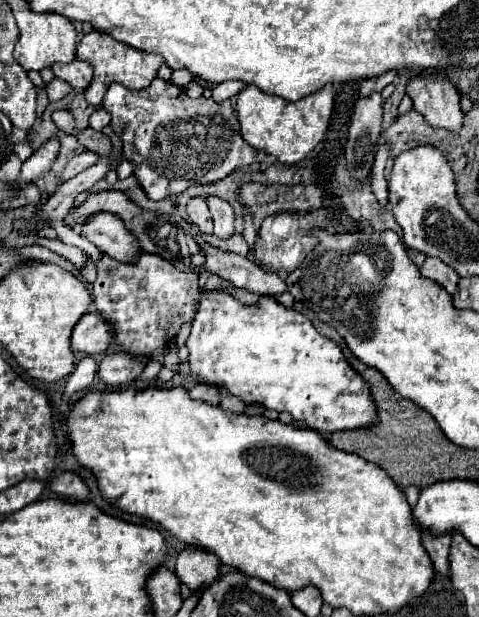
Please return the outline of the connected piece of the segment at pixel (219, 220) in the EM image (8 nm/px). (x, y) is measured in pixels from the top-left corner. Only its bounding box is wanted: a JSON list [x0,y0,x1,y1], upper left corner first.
[205,197,233,237]

